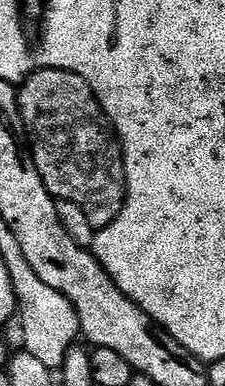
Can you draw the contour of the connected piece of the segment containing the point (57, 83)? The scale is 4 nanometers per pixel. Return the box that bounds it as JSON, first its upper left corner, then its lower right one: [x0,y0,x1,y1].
[16,68,126,230]

